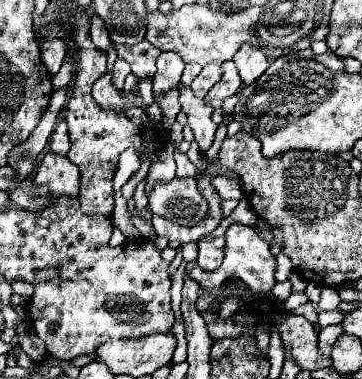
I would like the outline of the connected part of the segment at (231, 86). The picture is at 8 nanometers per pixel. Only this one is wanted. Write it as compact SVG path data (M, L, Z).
M229 60L229 62L223 62L221 68L223 68L223 78L221 78L219 84L215 84L215 88L209 90L205 100L215 100L215 98L217 100L225 100L225 98L233 96L241 88L241 78L237 74L235 64Z

